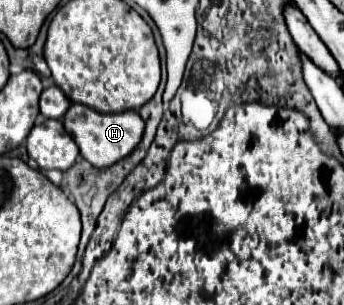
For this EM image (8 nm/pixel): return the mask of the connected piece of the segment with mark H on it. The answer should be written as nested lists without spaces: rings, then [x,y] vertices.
[[[72,105],[64,115],[64,127],[68,135],[78,143],[82,157],[98,169],[110,167],[120,159],[128,157],[134,151],[134,147],[142,141],[144,125],[144,119],[136,111],[98,113],[86,105]]]

